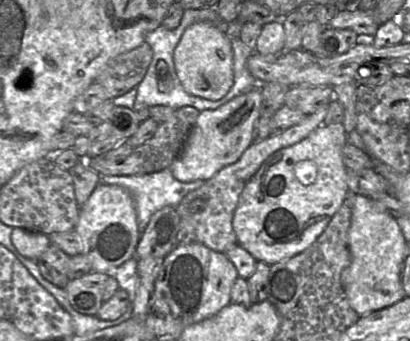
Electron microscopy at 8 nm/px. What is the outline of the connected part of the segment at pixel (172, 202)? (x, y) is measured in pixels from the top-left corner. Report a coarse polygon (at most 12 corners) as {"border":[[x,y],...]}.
{"border":[[169,168],[102,176],[131,194],[141,233],[156,211],[176,207],[201,180]]}

